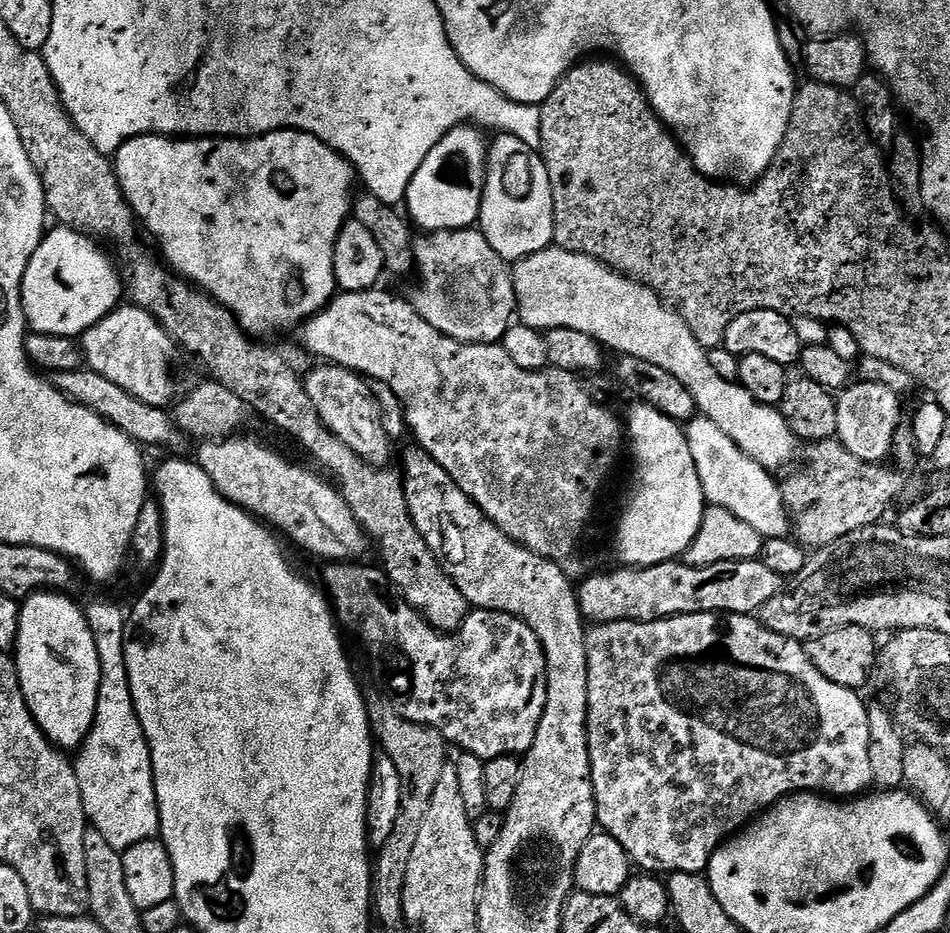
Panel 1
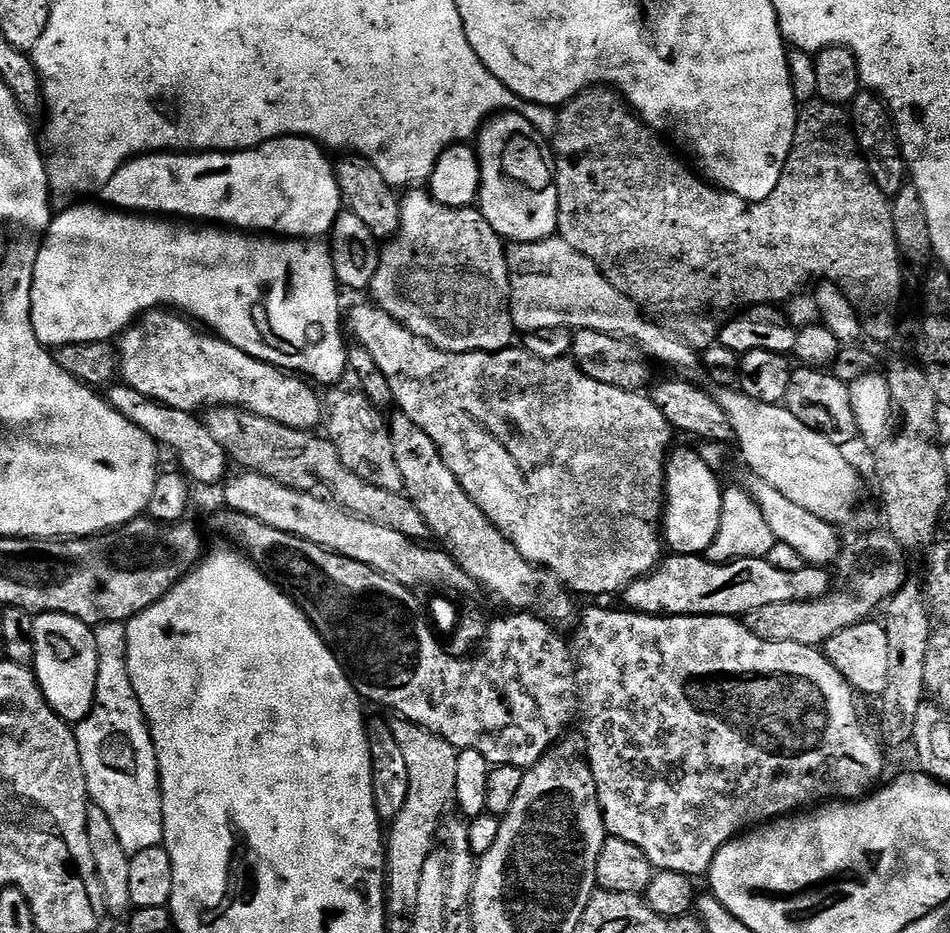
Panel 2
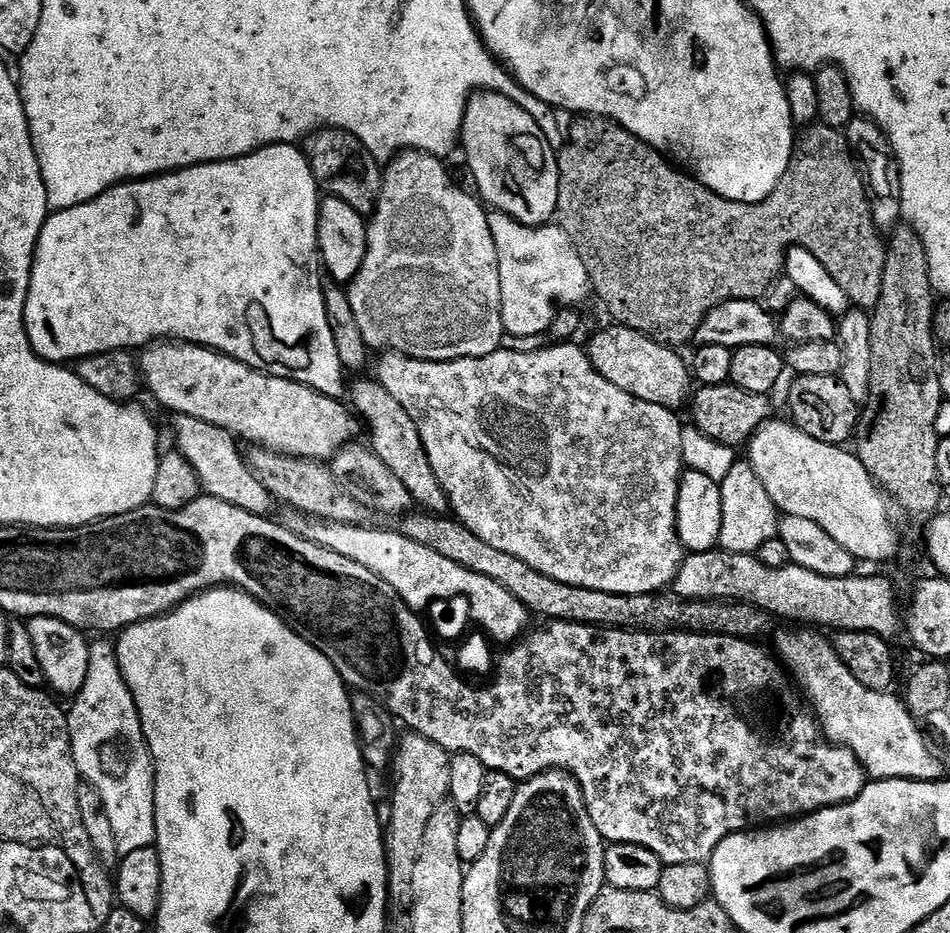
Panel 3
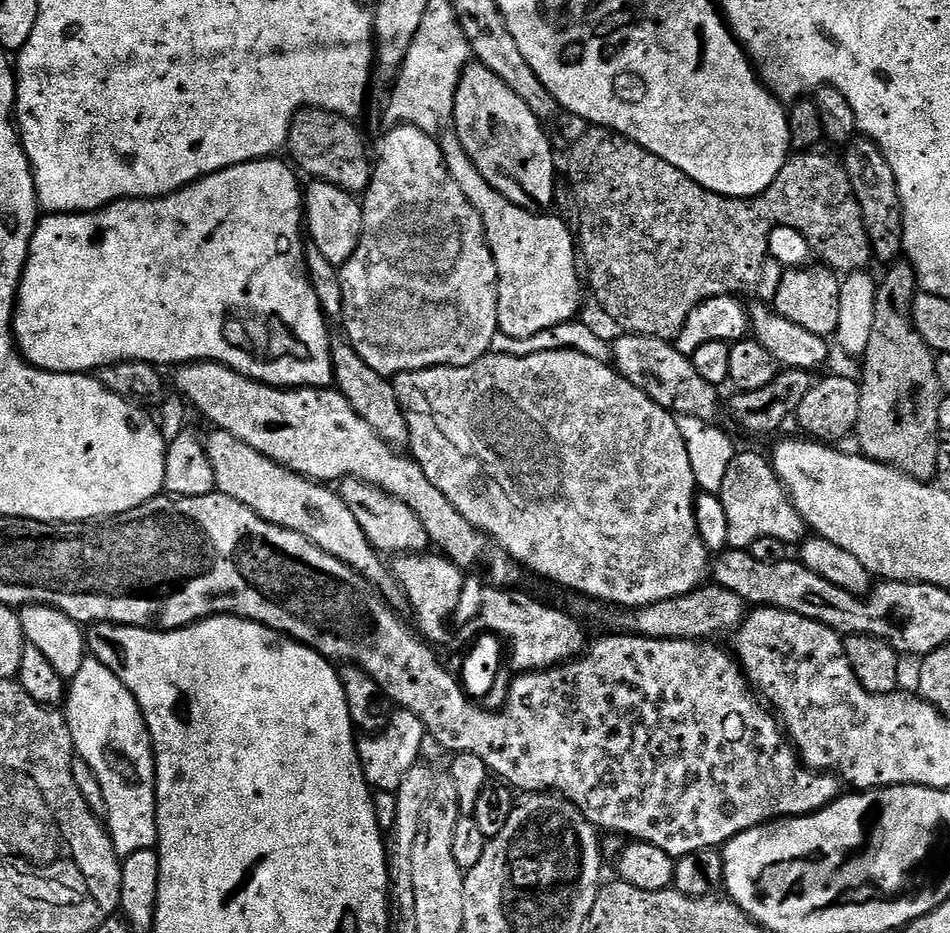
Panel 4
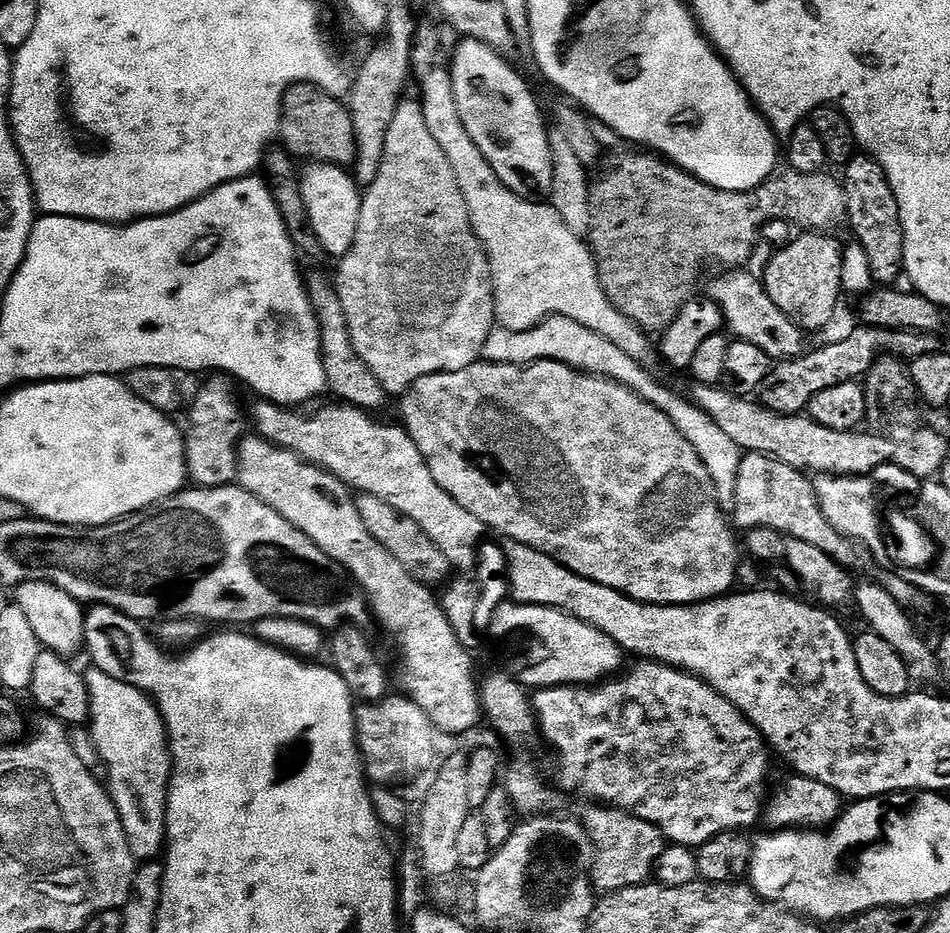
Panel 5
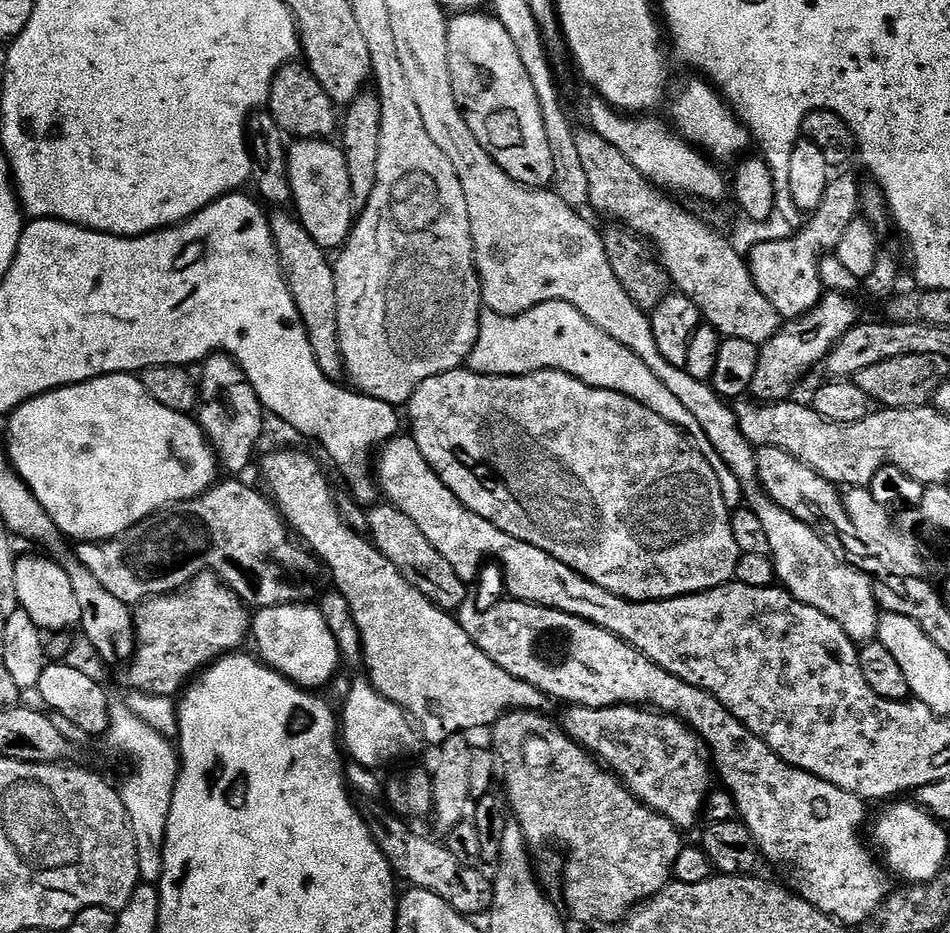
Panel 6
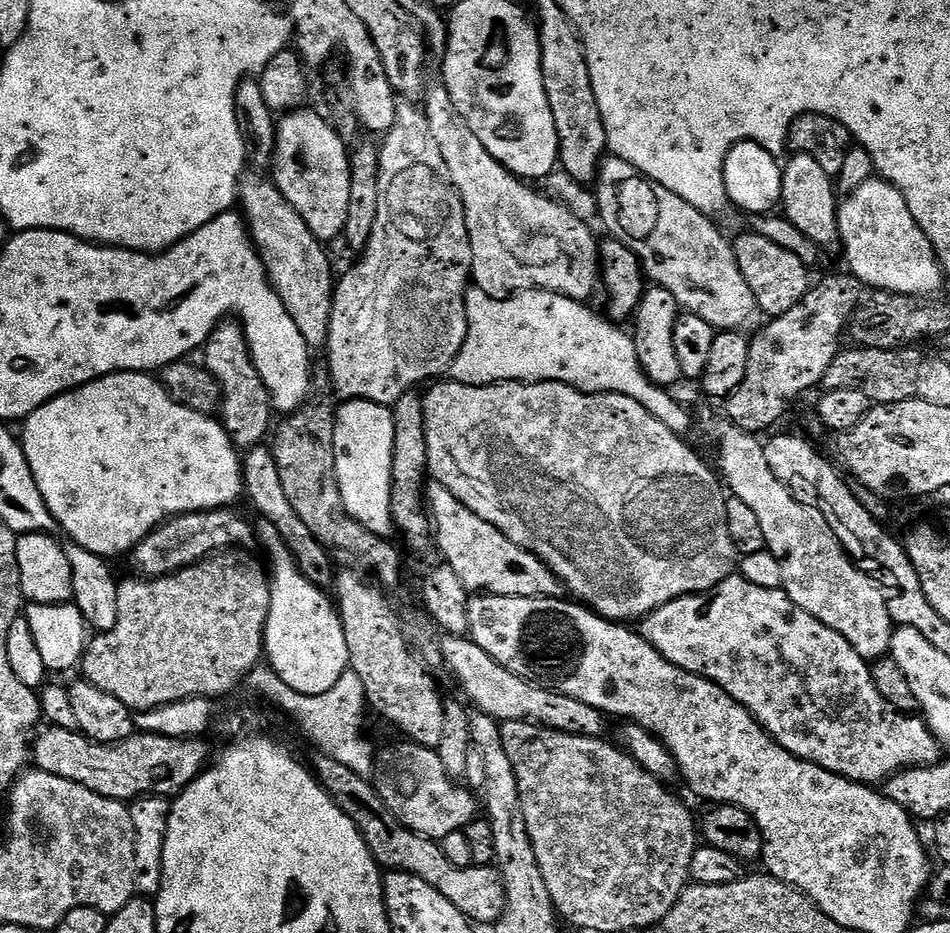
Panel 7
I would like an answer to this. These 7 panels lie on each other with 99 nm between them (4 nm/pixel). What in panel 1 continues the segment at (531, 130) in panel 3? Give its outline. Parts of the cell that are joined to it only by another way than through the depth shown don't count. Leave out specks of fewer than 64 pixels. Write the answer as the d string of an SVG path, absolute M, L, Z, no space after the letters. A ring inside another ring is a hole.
M500 134L491 141L488 152L487 182L484 184L482 206L480 207L478 227L486 242L498 250L504 260L515 262L525 260L530 254L538 254L544 248L553 247L553 188L550 186L549 171L546 170L543 156L537 149L526 146L522 138Z

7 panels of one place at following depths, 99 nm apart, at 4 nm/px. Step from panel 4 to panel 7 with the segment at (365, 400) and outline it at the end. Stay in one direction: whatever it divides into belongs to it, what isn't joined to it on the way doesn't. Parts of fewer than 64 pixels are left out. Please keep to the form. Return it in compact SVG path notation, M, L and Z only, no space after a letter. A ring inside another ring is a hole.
M256 170L245 171L236 188L236 199L244 223L260 253L268 280L278 298L282 298L282 306L286 306L286 314L294 318L294 326L298 326L302 338L306 338L309 349L323 349L328 343L334 291L332 264L324 253L325 245L317 240L310 226L306 226L302 214L290 206L288 199L267 175Z

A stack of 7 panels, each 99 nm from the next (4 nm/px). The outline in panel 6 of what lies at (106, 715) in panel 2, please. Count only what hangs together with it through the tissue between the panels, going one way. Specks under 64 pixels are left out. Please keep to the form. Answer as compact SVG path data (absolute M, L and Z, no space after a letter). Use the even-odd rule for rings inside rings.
M135 690L127 694L129 695L129 709L118 702L112 704L106 741L108 740L109 746L118 755L132 760L132 773L125 778L124 785L119 785L118 791L126 806L130 826L134 830L134 846L138 846L138 870L141 881L156 886L159 885L164 873L166 830L170 822L170 806L174 802L176 780L180 777L181 759L177 745L173 741L171 744L164 737L177 735L176 710L178 704L170 696L146 694Z

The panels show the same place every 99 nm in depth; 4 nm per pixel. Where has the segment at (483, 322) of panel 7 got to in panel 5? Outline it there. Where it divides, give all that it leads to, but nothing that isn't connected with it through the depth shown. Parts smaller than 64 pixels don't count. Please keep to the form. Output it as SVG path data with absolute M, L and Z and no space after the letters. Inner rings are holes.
M550 316L525 332L511 332L499 326L493 328L490 338L486 338L483 359L493 360L495 364L536 364L540 360L553 360L576 368L580 372L586 372L589 376L607 376L609 380L626 386L634 394L638 394L643 400L662 410L662 414L666 414L670 422L678 426L682 438L686 438L686 442L694 446L698 458L702 460L702 466L710 474L721 509L731 509L742 455L738 442L733 442L714 422L714 418L710 418L692 403L687 395L679 396L678 393L671 392L666 385L656 384L655 378L646 369L640 368L639 362L621 345L602 338L602 334L570 318Z

